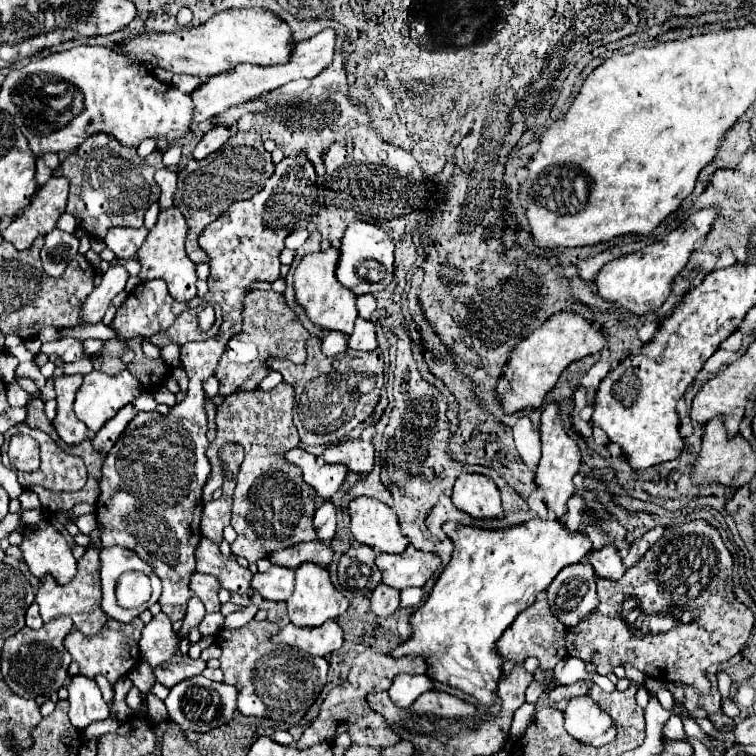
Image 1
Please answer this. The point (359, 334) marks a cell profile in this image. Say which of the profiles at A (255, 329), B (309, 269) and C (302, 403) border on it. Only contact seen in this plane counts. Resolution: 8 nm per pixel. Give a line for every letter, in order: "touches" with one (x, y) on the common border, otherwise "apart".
A: apart
B: touches (353, 326)
C: touches (362, 350)

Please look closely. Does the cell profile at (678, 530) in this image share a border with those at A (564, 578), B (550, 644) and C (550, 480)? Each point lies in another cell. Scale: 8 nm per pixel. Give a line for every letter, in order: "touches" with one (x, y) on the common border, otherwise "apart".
A: touches (594, 611)
B: touches (564, 641)
C: apart

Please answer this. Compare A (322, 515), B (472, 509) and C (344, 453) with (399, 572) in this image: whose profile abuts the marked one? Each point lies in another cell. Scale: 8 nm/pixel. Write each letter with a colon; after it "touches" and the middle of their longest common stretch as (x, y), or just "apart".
A: apart
B: apart
C: apart

